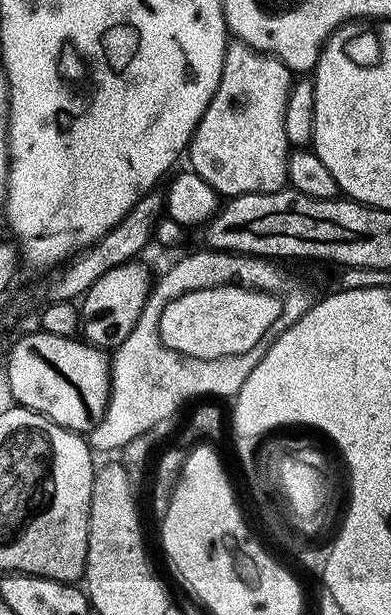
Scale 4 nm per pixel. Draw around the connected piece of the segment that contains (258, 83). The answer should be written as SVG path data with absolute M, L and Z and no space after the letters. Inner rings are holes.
M238 40L227 43L223 71L217 92L205 108L191 138L189 155L190 169L194 170L205 184L209 184L221 196L233 199L239 194L264 194L277 192L288 185L287 159L289 143L285 132L287 101L293 85L293 71L280 58L262 54Z

